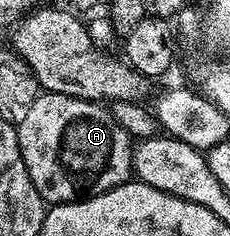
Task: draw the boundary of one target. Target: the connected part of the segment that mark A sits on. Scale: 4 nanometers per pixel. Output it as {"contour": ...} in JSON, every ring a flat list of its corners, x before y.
{"contour":[[40,92,36,101,33,103,29,112,26,113,25,119,17,124,19,131,19,146,21,147,21,155,25,159,25,167,29,167,29,179,33,179,33,187,37,187,37,191,41,195,41,199,48,206,67,205,70,201,84,201,86,197,96,197,105,191,115,189,118,185,124,185,133,177,133,138,123,130,121,123,117,123,117,119,111,114,110,108,106,104,98,101,86,101,85,99,77,99,69,95,61,95,60,93]]}

